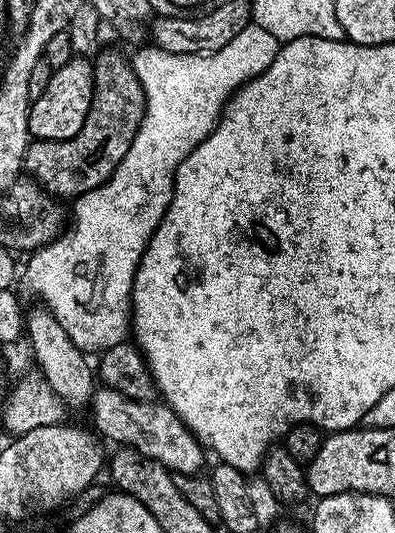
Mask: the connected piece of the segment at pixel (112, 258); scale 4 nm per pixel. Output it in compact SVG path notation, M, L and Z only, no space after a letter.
M248 25L245 29L241 29L241 33L237 33L237 37L233 37L233 41L229 41L229 45L225 45L219 51L210 53L200 53L198 55L186 55L185 53L169 53L163 51L160 47L148 45L140 49L136 55L130 56L131 67L137 73L137 77L143 86L145 93L145 101L147 108L143 114L141 125L137 129L137 133L133 137L133 145L129 145L129 153L125 153L125 157L121 161L121 165L117 165L117 169L113 174L106 179L97 189L93 189L89 193L80 195L74 200L75 220L70 220L69 230L66 233L60 234L59 238L53 243L47 243L44 247L38 248L30 252L27 263L27 283L44 299L46 310L52 311L57 317L57 321L61 321L61 329L65 329L65 333L69 333L69 337L81 348L84 352L102 353L108 351L113 345L124 342L128 338L129 332L133 327L131 318L131 290L133 289L133 281L135 274L139 268L141 257L145 253L145 249L149 245L149 241L153 237L153 233L157 229L157 225L165 217L165 213L171 204L173 197L173 189L175 188L175 174L181 165L181 161L193 150L197 145L201 145L201 141L205 141L205 137L209 137L209 133L215 131L215 126L219 123L219 119L223 116L223 108L231 100L231 96L235 94L239 88L243 87L253 77L257 77L265 69L269 69L269 65L273 65L273 57L277 57L281 43L270 36L263 29Z

